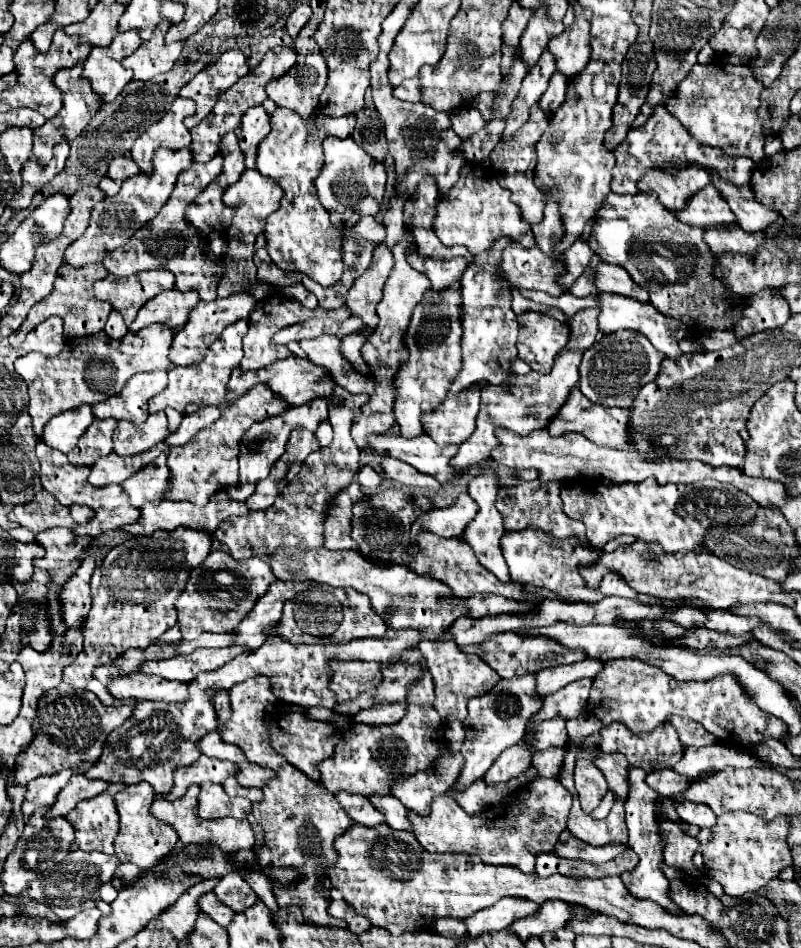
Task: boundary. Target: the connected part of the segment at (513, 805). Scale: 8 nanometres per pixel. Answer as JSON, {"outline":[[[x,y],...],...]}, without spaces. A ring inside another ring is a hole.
{"outline":[[[544,779],[542,785],[538,785],[538,795],[536,797],[517,797],[525,795],[527,786],[524,789],[517,790],[508,797],[508,801],[502,801],[500,805],[496,805],[494,809],[484,811],[482,815],[468,815],[460,809],[460,805],[456,801],[452,801],[452,797],[440,795],[434,799],[432,803],[432,811],[428,819],[418,817],[416,813],[408,813],[412,827],[414,827],[414,835],[420,841],[420,845],[426,851],[432,853],[444,853],[444,851],[464,851],[464,855],[476,855],[480,857],[484,863],[490,865],[514,865],[524,873],[534,873],[534,859],[540,851],[544,849],[552,849],[554,843],[558,841],[560,831],[566,827],[566,815],[572,807],[572,795],[568,795],[568,789],[562,787],[562,783],[558,779]]]}

